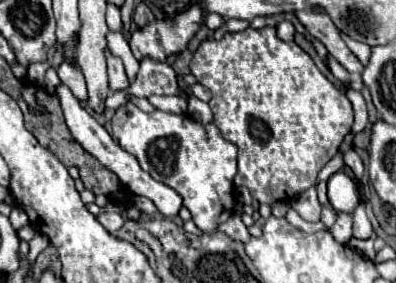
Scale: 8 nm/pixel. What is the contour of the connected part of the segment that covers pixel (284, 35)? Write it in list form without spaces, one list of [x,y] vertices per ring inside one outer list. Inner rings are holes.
[[[289,20],[279,22],[279,24],[277,24],[277,36],[279,36],[281,40],[293,40],[293,36],[295,36],[295,26],[293,26]]]

